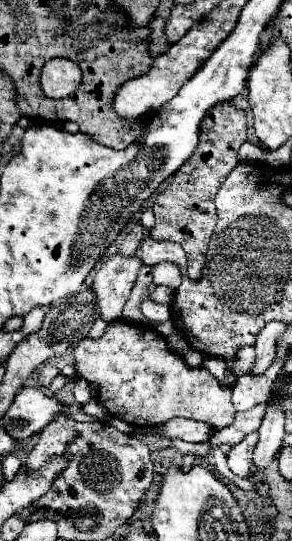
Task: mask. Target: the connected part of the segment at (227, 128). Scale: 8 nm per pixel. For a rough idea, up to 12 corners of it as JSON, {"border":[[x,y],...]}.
{"border":[[205,114],[197,152],[152,206],[155,240],[187,252],[201,278],[215,194],[239,164],[247,116]]}

